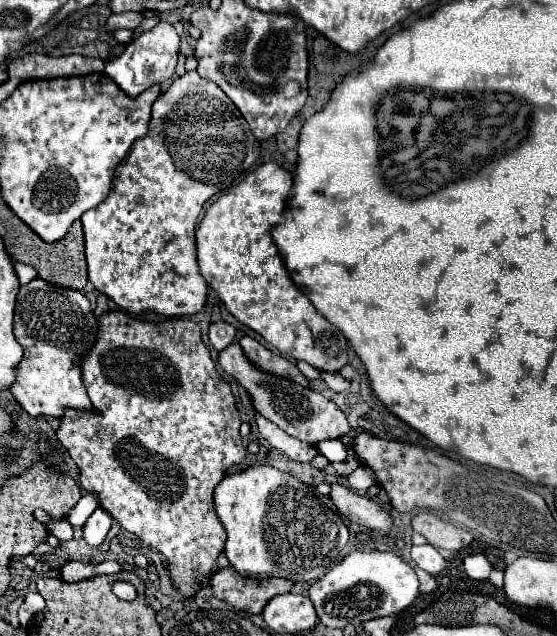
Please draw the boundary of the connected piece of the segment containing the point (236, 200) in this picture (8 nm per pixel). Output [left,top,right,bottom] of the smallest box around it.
[196,163,348,371]

